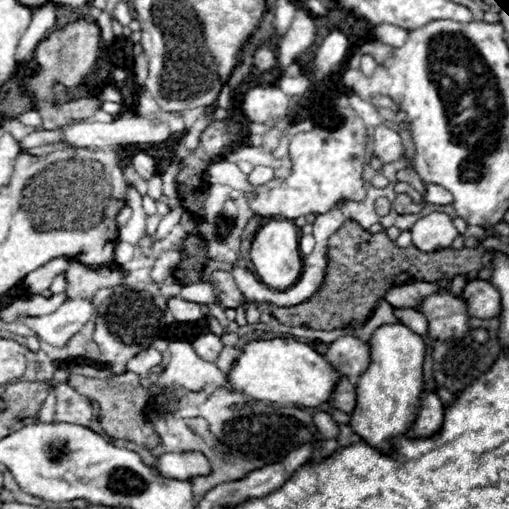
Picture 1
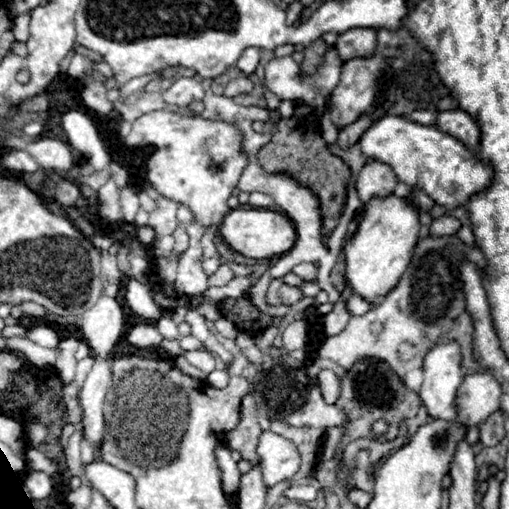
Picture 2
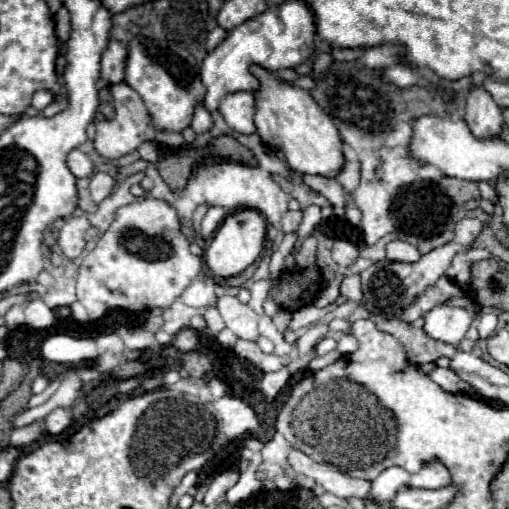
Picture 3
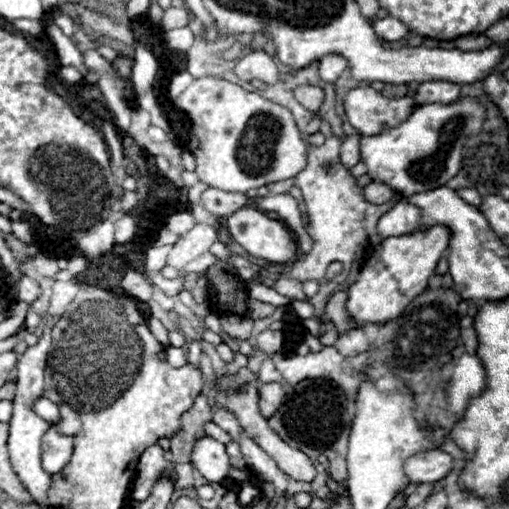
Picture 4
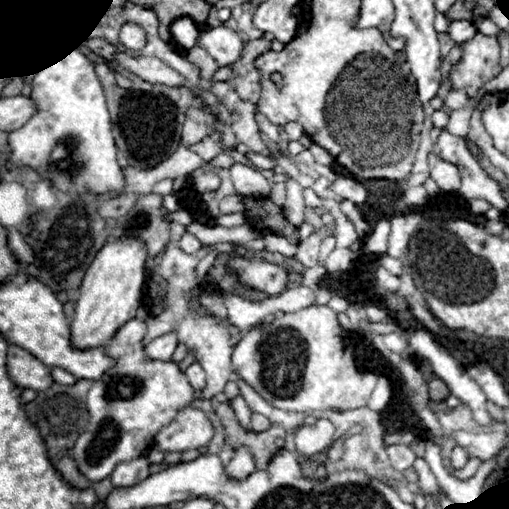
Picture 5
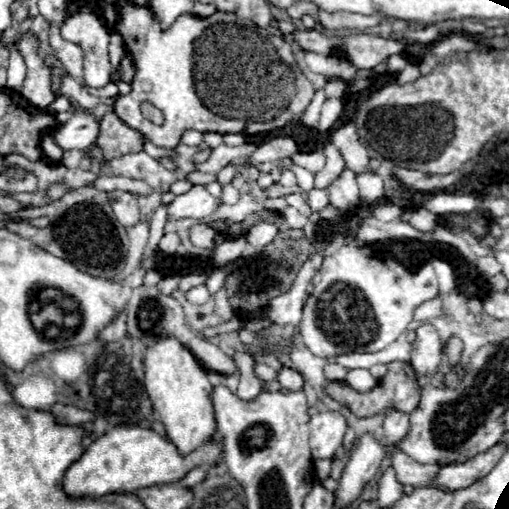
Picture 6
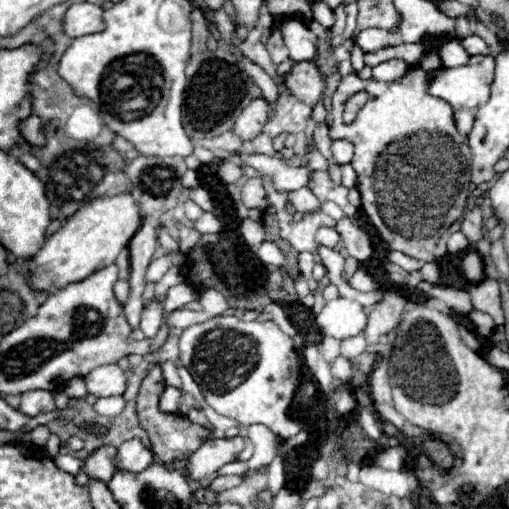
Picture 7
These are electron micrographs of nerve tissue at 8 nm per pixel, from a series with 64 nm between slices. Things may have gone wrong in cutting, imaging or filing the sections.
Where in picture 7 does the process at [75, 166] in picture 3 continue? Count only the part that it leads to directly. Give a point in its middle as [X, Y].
[132, 457]

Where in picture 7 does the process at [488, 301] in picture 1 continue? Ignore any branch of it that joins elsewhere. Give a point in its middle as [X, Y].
[38, 400]

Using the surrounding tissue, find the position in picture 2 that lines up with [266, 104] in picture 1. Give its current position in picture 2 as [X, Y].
[112, 205]

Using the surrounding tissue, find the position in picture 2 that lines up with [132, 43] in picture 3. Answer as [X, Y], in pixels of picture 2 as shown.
[382, 46]

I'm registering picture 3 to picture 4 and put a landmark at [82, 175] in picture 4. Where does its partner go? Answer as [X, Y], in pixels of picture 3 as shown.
[160, 419]

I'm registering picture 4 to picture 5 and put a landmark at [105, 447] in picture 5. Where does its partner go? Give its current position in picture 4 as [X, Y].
[458, 120]

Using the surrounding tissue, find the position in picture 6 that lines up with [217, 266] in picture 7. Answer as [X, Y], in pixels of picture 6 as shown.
[253, 293]

